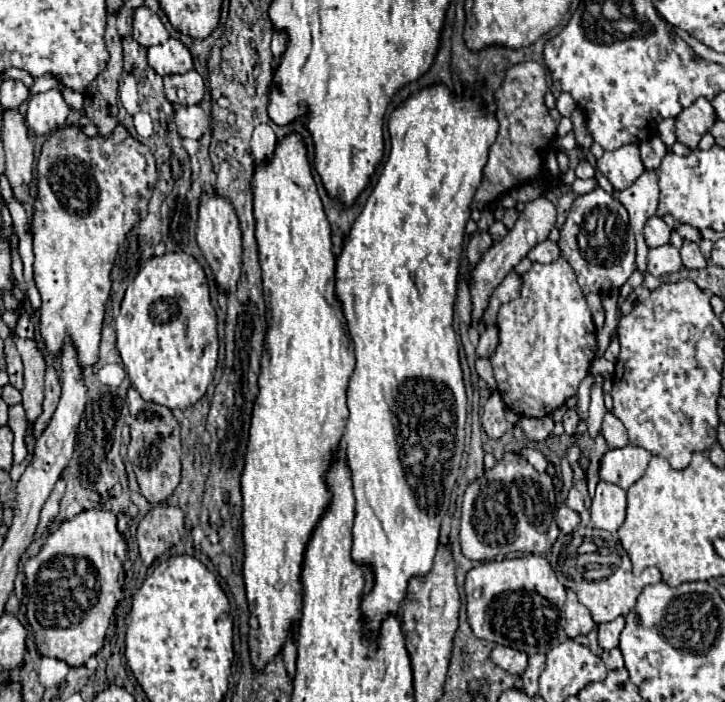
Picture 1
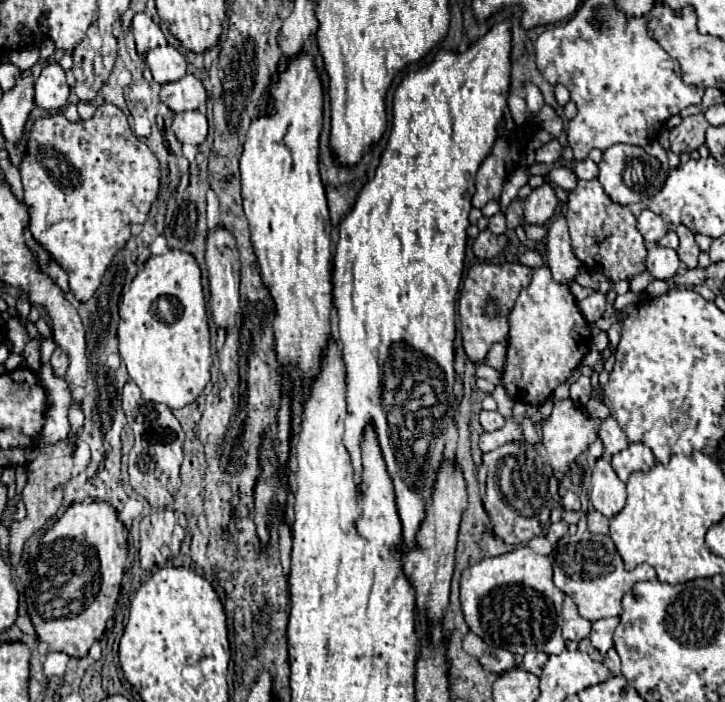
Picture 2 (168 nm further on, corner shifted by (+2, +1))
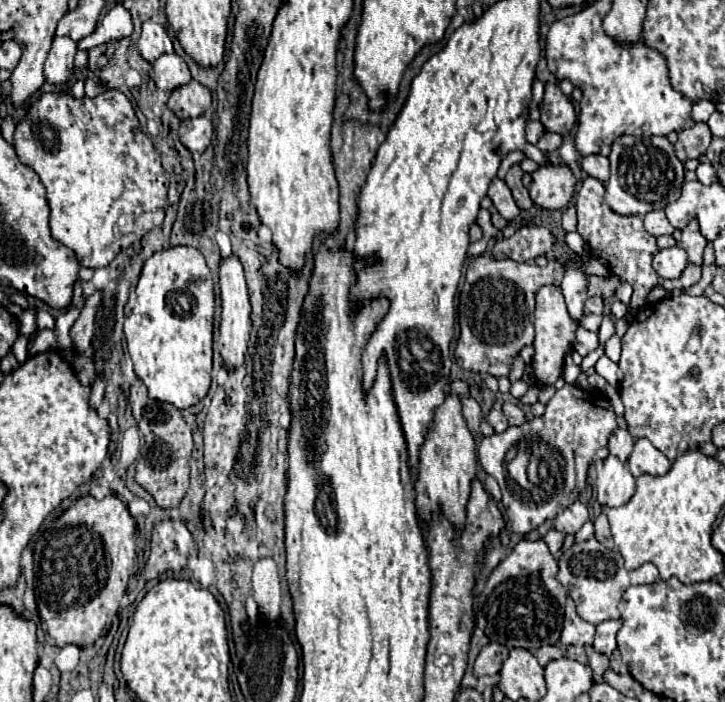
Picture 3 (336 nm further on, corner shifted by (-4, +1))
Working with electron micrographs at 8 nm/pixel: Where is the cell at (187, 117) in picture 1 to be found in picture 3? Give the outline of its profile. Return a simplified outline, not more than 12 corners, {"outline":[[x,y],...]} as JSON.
{"outline":[[199,116],[181,122],[179,140],[191,152],[205,152],[213,124]]}

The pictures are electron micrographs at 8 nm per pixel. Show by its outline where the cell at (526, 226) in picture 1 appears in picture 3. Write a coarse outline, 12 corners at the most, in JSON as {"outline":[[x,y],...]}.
{"outline":[[567,166],[533,172],[529,194],[543,210],[561,210],[575,190]]}

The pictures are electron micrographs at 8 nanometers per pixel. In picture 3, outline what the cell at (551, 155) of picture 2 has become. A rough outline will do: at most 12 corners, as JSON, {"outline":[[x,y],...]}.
{"outline":[[545,132],[537,142],[543,152],[555,152],[561,146],[561,136]]}

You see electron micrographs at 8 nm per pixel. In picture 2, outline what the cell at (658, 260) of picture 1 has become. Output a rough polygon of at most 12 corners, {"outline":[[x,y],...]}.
{"outline":[[651,246],[647,270],[653,278],[669,280],[679,268],[673,248]]}

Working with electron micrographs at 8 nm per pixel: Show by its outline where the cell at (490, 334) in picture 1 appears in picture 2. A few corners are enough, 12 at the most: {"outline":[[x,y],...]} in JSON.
{"outline":[[495,344],[487,356],[495,370],[505,368],[505,344]]}

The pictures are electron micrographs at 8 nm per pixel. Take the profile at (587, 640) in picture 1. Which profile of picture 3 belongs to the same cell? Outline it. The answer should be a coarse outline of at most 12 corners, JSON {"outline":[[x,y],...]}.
{"outline":[[585,646],[595,682],[601,682],[609,658],[593,646]]}

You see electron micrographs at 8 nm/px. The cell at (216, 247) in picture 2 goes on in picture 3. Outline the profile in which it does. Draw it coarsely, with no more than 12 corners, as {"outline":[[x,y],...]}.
{"outline":[[235,254],[219,264],[219,352],[227,368],[243,364],[251,304]]}

